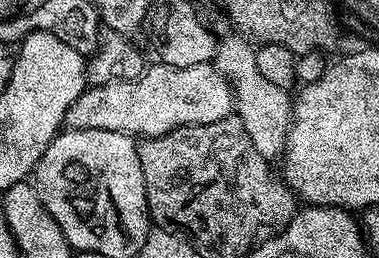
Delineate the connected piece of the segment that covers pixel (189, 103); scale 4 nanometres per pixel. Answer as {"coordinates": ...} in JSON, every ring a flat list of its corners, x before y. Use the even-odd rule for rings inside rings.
{"coordinates":[[153,63,145,74,130,81,89,85,67,111,64,124,70,129,119,131,138,138,158,137,184,125,206,125,234,112,233,88,216,65,171,67]]}

